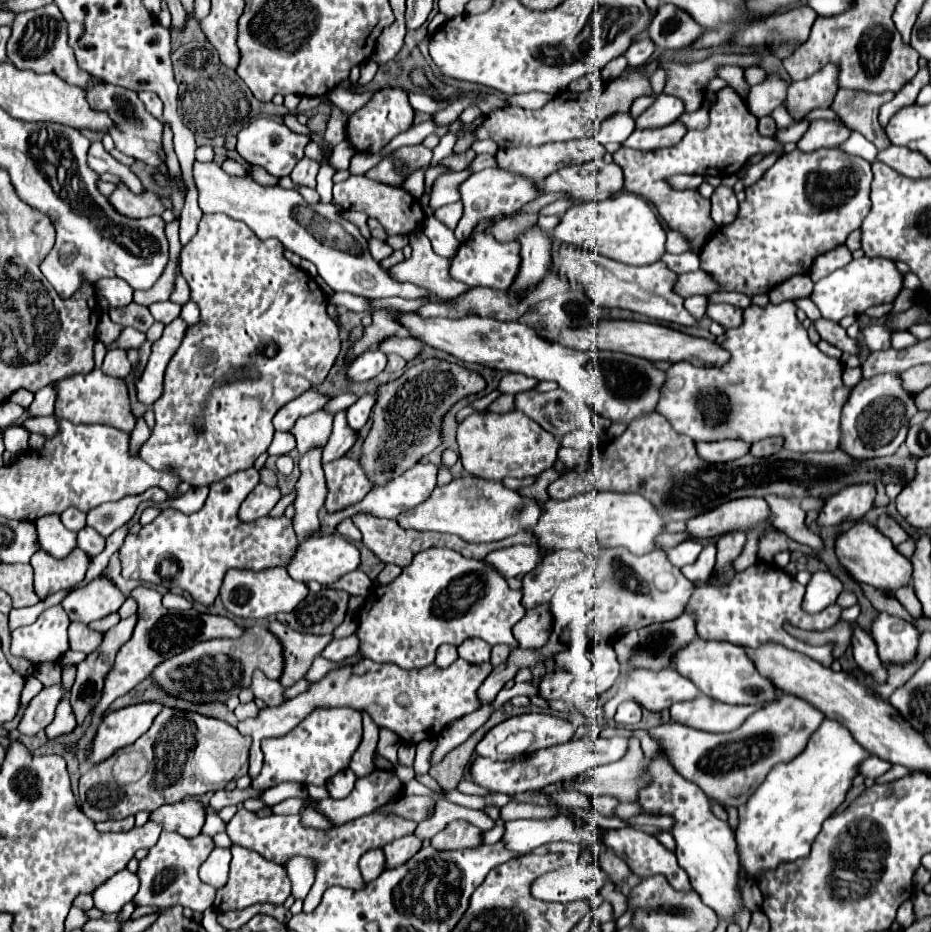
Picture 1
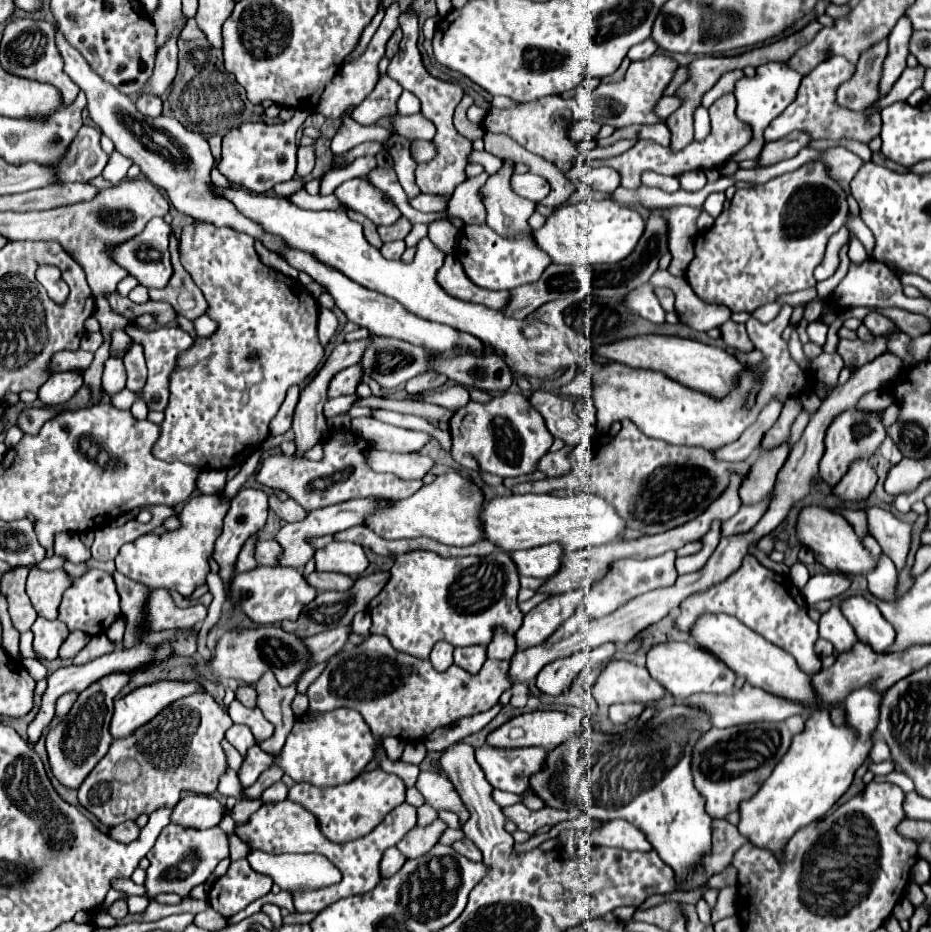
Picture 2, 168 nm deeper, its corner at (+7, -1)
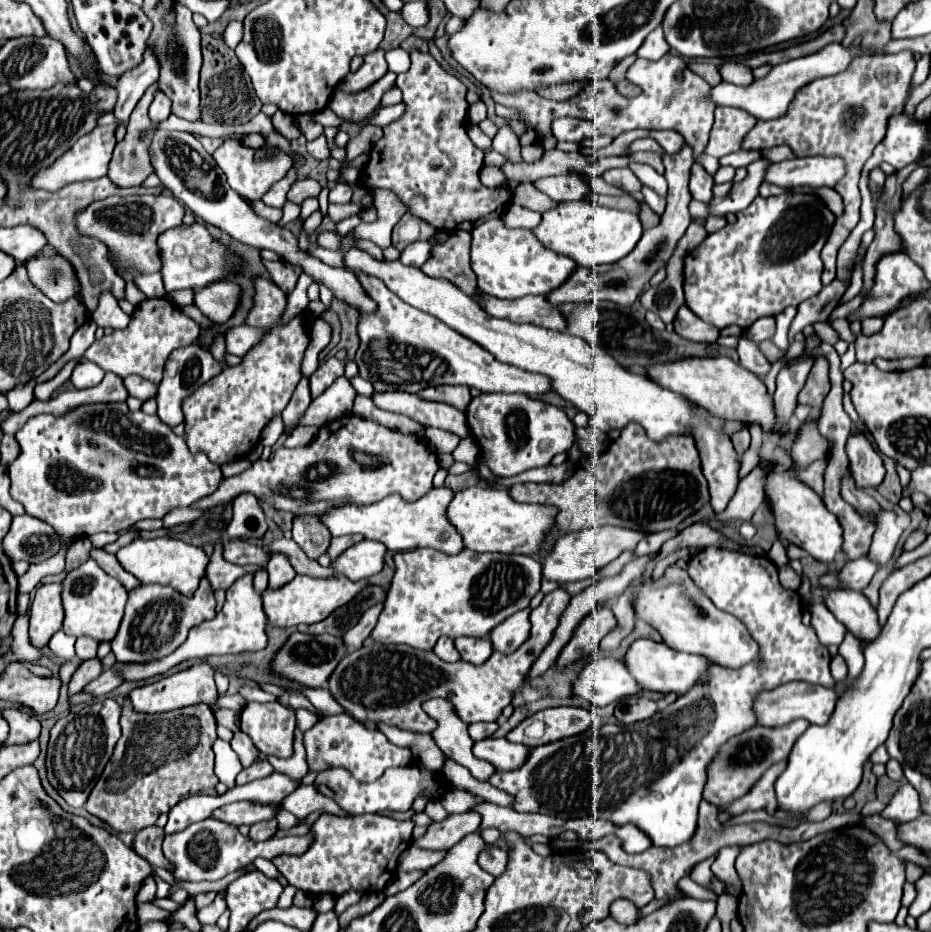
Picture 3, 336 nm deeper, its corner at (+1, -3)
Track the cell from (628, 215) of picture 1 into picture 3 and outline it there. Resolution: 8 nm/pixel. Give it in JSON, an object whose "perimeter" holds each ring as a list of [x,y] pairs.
{"perimeter":[[[591,200],[563,202],[553,210],[543,214],[541,224],[535,228],[537,240],[541,240],[547,248],[571,256],[577,266],[597,266],[597,264],[615,264],[625,258],[643,234],[643,226],[637,214],[627,210],[613,210],[605,206],[597,206]]]}

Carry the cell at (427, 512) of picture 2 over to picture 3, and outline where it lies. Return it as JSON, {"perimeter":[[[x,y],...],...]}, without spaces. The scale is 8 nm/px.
{"perimeter":[[[447,486],[441,488],[431,488],[423,498],[417,502],[405,502],[401,496],[393,494],[387,496],[375,504],[369,506],[357,506],[357,504],[345,504],[339,508],[329,510],[327,514],[321,516],[323,524],[329,528],[331,536],[345,536],[345,534],[363,534],[369,540],[383,542],[387,550],[395,552],[405,552],[413,548],[435,548],[445,554],[457,554],[465,550],[461,544],[461,534],[453,524],[445,520],[445,508],[449,506],[449,500],[453,500],[455,492]]]}

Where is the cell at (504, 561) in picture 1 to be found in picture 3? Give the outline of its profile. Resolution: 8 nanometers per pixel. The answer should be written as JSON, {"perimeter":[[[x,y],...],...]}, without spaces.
{"perimeter":[[[601,526],[601,528],[585,528],[579,532],[569,532],[563,534],[555,544],[553,550],[549,550],[547,556],[543,556],[543,576],[547,580],[555,580],[559,584],[563,582],[575,582],[575,580],[587,580],[591,578],[599,568],[615,560],[623,550],[633,550],[637,542],[645,534],[631,532],[627,528],[617,528],[617,526]]]}

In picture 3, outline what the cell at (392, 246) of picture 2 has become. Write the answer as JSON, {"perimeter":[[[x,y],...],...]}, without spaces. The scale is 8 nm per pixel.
{"perimeter":[[[413,242],[409,244],[403,252],[401,252],[401,264],[405,266],[415,266],[415,268],[421,268],[421,264],[429,258],[429,252],[431,252],[431,244],[429,242]]]}

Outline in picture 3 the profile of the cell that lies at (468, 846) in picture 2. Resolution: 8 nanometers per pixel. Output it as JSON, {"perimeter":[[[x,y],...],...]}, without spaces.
{"perimeter":[[[487,844],[487,846],[479,852],[477,862],[479,862],[479,866],[481,866],[485,872],[489,872],[489,874],[493,874],[493,876],[499,876],[499,874],[505,870],[507,854],[505,854],[501,848],[497,848],[495,844]]]}

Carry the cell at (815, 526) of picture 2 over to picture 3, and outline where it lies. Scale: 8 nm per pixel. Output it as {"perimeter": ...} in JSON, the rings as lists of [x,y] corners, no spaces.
{"perimeter":[[[769,472],[767,476],[767,500],[773,504],[773,512],[777,518],[777,530],[781,538],[787,538],[791,544],[797,544],[805,552],[809,552],[815,560],[823,564],[835,562],[837,556],[843,556],[843,528],[833,516],[819,494],[815,494],[807,484],[791,476],[789,472]]]}

